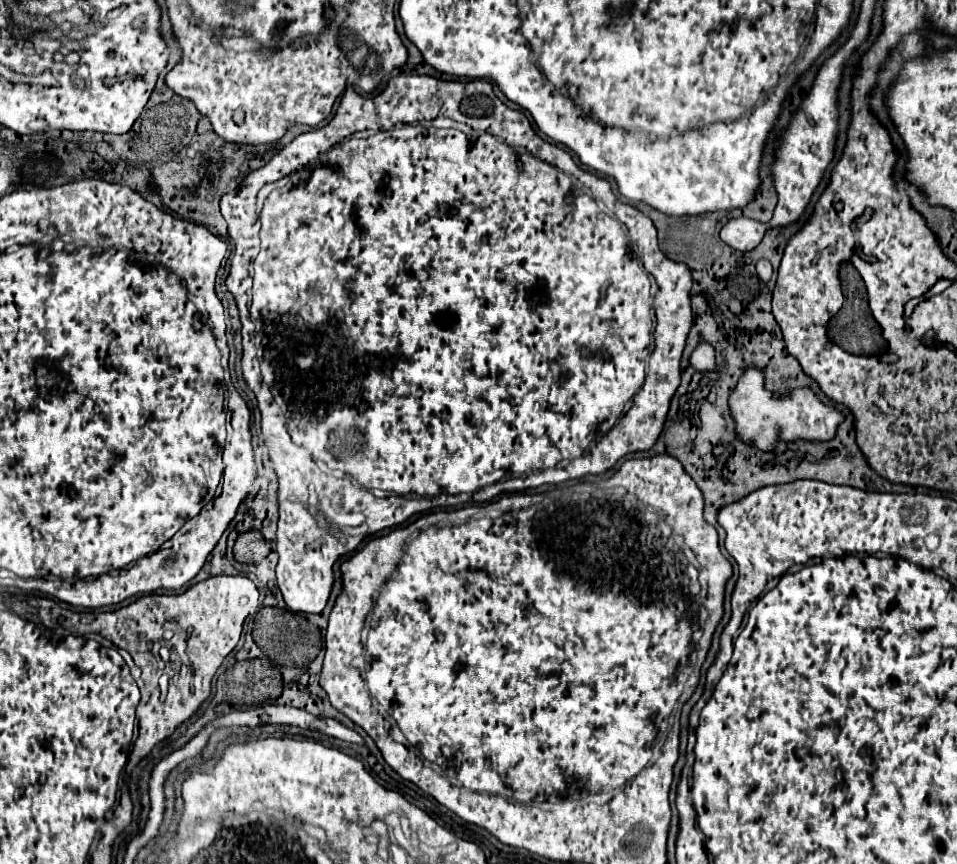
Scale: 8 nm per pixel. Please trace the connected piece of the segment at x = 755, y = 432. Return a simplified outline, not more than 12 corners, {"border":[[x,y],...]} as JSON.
{"border":[[748,369],[730,395],[742,441],[832,439],[844,419],[810,389],[776,399]]}

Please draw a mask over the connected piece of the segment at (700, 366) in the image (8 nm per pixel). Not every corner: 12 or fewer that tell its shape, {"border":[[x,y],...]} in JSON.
{"border":[[702,343],[692,353],[694,369],[714,369],[714,349]]}

